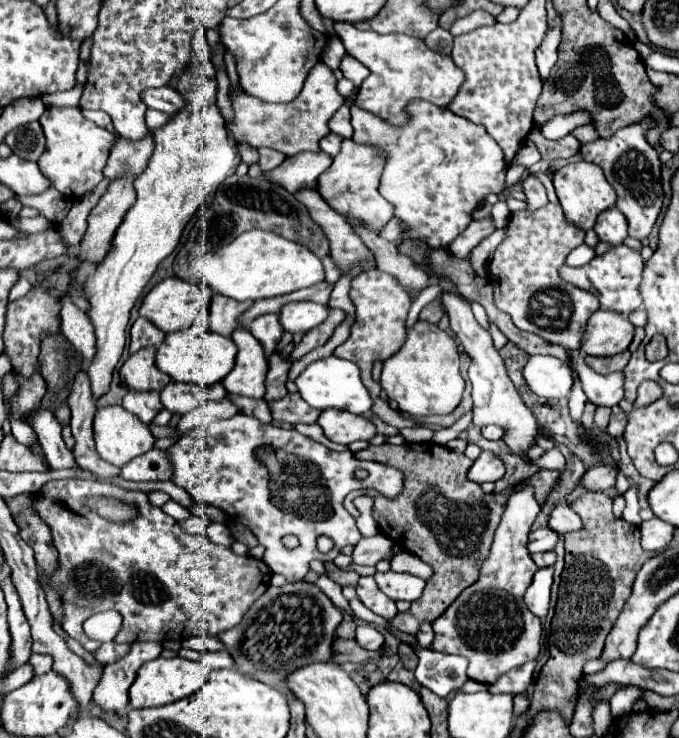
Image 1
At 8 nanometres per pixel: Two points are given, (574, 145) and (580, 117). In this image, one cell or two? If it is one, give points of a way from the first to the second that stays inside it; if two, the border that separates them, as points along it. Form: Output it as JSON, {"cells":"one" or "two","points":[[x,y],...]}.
{"cells":"two","points":[[539,127],[541,133],[550,140],[559,140],[560,138],[567,136],[568,134],[573,134]]}

